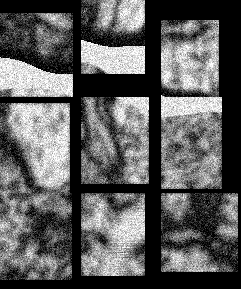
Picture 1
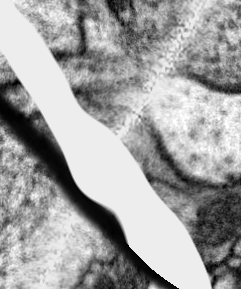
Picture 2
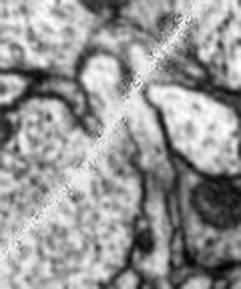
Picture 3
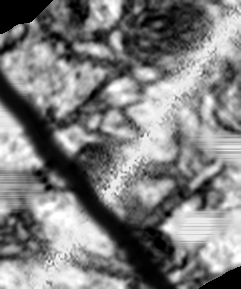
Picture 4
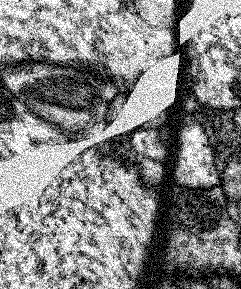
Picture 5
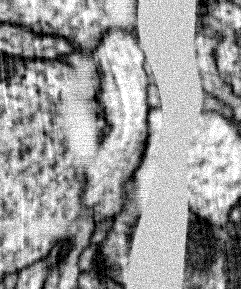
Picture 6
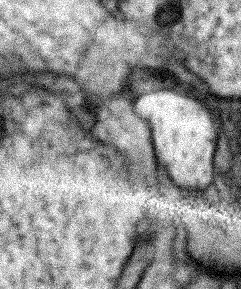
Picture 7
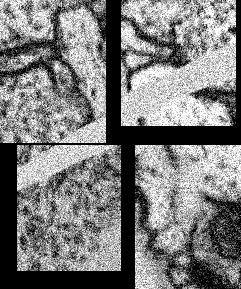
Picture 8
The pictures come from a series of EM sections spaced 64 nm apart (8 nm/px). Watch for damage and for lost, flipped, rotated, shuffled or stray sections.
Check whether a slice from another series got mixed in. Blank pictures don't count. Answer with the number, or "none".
4

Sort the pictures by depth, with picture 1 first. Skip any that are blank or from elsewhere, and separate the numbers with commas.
1, 2, 8, 6, 3, 7, 5

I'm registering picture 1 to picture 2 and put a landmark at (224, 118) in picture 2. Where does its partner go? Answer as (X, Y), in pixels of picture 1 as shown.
(37, 113)

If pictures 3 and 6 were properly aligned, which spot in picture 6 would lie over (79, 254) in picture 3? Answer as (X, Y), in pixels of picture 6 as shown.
(15, 230)

